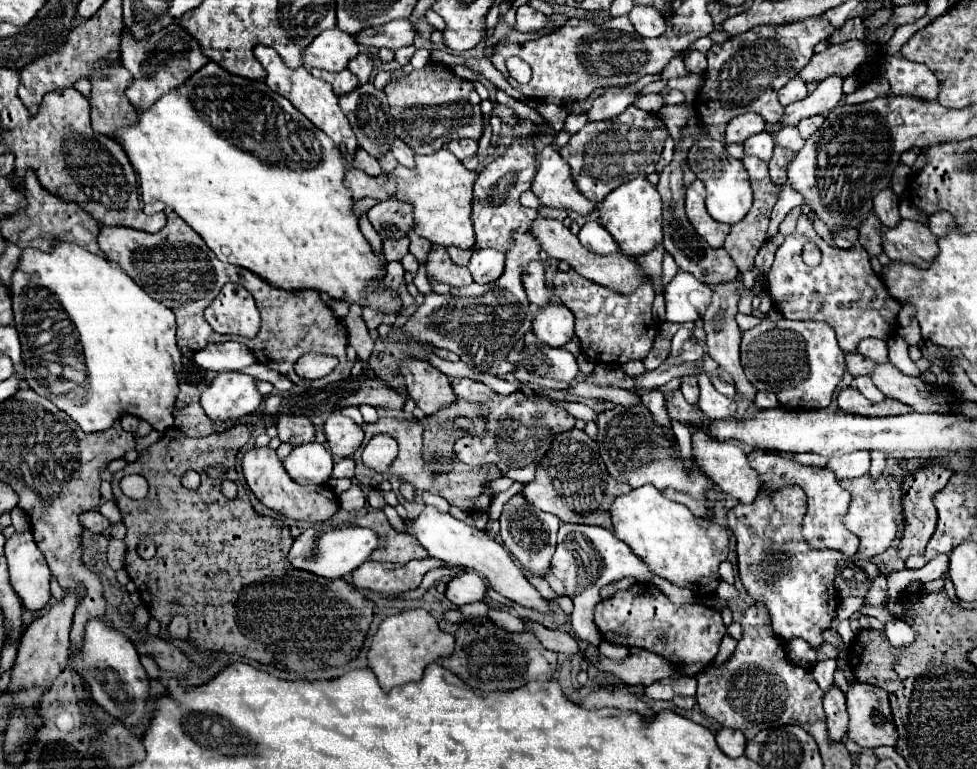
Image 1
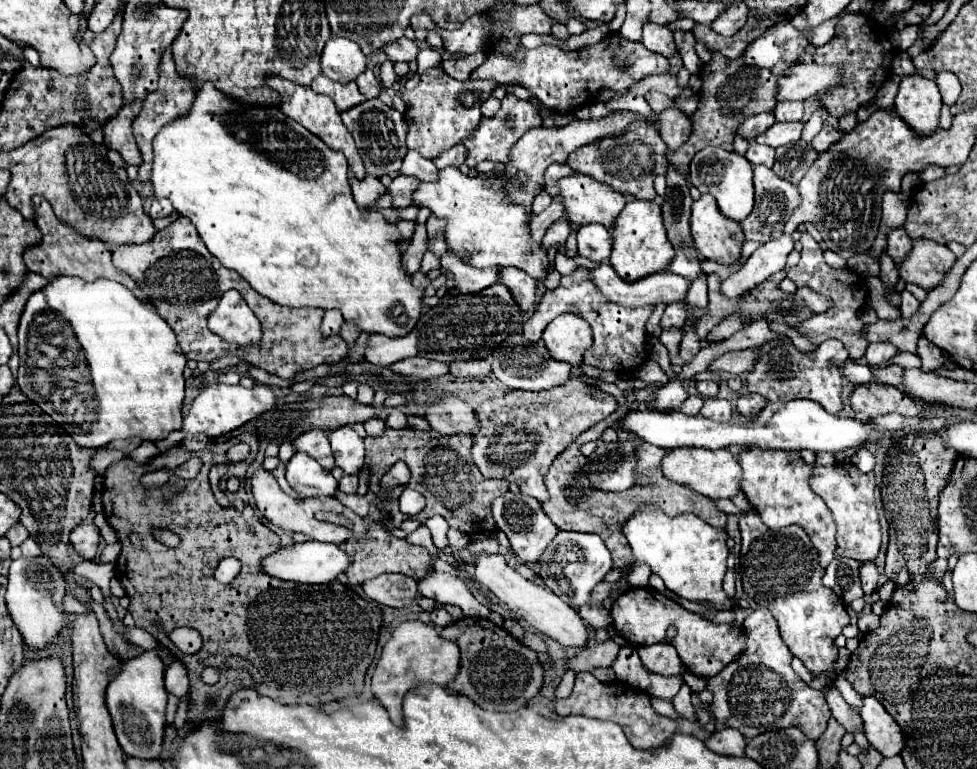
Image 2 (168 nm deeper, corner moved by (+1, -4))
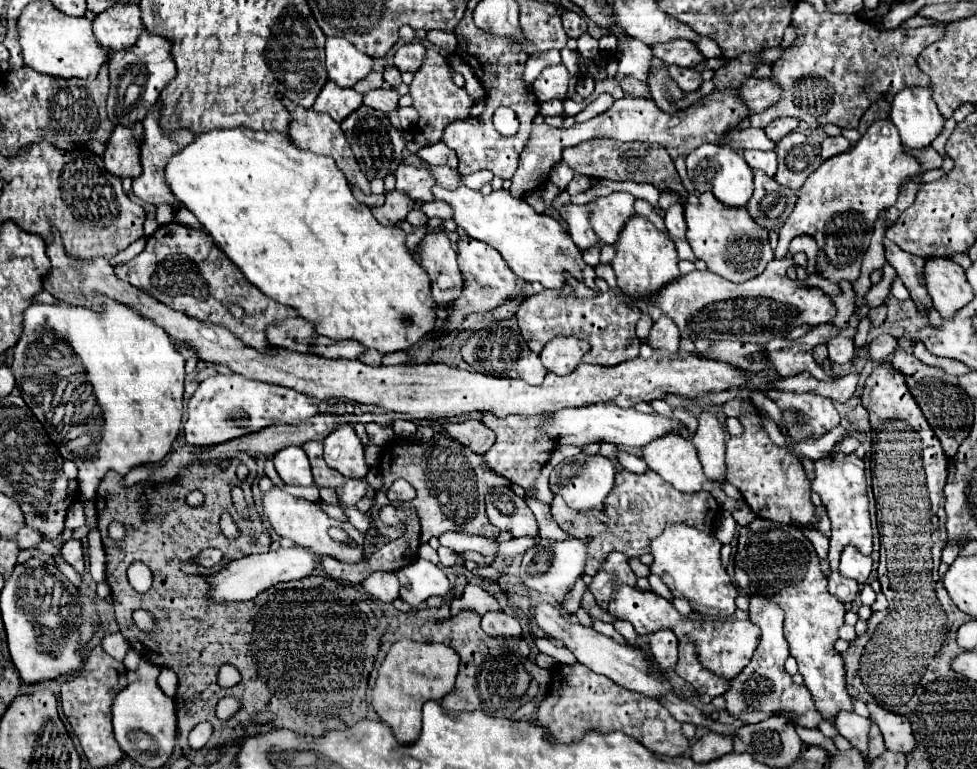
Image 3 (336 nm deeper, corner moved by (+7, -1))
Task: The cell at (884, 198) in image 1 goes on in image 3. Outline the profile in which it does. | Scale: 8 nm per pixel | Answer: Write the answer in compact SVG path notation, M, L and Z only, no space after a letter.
M883 240L883 248L885 248L887 262L897 270L897 276L901 276L907 290L911 292L911 298L913 298L919 314L923 314L923 316L929 314L929 310L933 308L933 302L927 292L925 272L923 272L927 258L913 256L889 240Z

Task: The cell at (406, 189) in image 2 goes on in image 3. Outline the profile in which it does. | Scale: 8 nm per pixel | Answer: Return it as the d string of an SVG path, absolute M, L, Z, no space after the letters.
M401 164L395 172L395 178L397 178L397 190L409 194L409 198L421 200L421 202L433 202L435 200L435 196L431 192L431 188L435 186L435 178L429 172L429 168L417 168L417 166Z

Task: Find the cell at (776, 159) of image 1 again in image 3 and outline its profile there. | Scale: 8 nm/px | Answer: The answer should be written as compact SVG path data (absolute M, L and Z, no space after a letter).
M801 132L787 134L775 150L779 156L775 180L791 190L799 190L807 176L821 166L821 144Z

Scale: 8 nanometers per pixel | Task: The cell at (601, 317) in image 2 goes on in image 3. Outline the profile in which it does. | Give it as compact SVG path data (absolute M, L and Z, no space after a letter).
M571 280L571 284L561 294L545 290L543 294L525 300L517 310L517 320L529 350L533 354L541 354L543 346L555 336L575 336L591 344L591 352L587 352L589 364L617 366L619 362L633 358L641 346L635 334L635 324L641 318L641 310L613 298L605 280L597 280L597 286L601 288L601 294L595 294L593 290L581 286L581 282Z

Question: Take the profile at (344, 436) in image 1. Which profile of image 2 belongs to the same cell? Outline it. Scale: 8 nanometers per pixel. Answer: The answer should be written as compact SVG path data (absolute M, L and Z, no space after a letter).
M347 425L333 429L327 433L333 449L335 463L347 473L347 475L357 475L363 467L363 457L365 457L365 447L363 439Z

